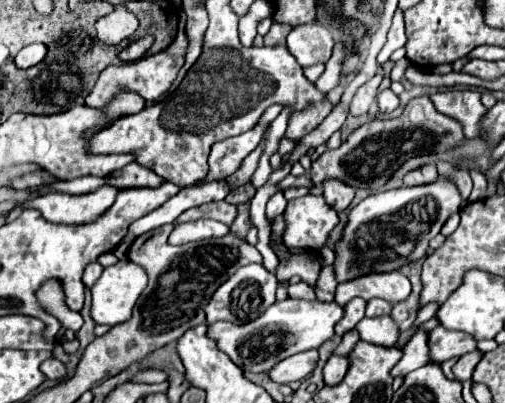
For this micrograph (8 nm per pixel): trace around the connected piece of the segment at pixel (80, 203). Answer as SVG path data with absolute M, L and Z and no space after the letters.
M103 184L91 194L71 195L51 192L35 200L25 200L23 208L37 208L50 222L63 224L84 224L93 222L109 209L115 200L117 190Z

